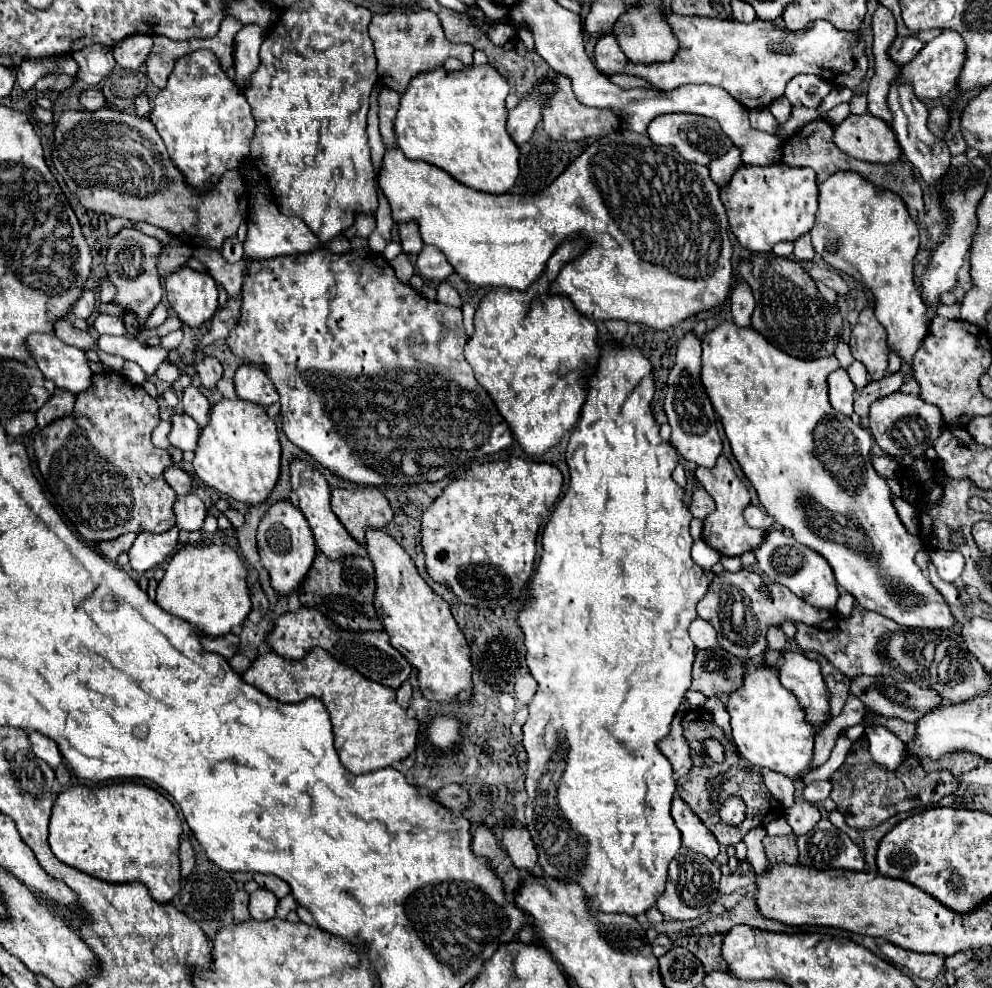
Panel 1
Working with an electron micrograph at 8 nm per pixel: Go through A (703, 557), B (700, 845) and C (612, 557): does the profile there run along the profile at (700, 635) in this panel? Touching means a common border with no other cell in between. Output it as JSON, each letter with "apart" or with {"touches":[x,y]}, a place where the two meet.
{"A":"apart","B":"apart","C":{"touches":[688,632]}}

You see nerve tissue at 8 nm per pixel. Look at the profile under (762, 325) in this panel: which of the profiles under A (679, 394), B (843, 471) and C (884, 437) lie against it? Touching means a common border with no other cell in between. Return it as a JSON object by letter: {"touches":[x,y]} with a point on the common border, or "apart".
{"A":"apart","B":{"touches":[784,351]},"C":"apart"}

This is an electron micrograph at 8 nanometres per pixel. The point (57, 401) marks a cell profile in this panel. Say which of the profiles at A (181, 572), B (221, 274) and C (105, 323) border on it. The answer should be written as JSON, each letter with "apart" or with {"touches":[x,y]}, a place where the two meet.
{"A":"apart","B":"apart","C":"apart"}

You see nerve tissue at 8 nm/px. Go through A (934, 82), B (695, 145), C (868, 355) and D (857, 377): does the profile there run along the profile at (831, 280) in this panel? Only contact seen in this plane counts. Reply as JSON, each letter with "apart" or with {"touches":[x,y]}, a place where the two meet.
{"A":"apart","B":"apart","C":"apart","D":"apart"}

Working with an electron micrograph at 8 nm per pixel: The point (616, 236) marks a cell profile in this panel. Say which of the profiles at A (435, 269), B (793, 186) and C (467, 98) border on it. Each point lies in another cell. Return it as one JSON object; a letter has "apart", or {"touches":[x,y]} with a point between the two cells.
{"A":{"touches":[444,255]},"B":{"touches":[724,207]},"C":{"touches":[447,173]}}

